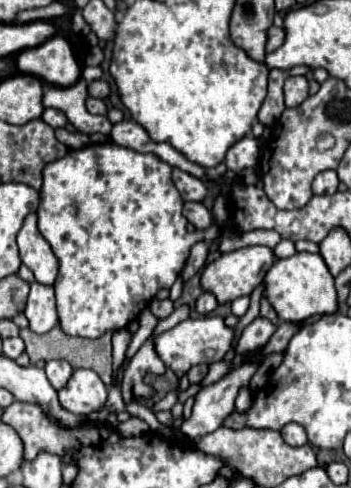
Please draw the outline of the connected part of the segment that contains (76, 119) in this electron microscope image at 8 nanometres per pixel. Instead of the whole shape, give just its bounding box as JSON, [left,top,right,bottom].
[44,79,112,133]

